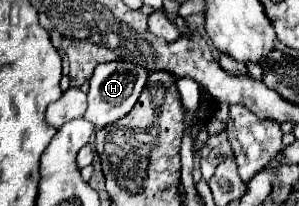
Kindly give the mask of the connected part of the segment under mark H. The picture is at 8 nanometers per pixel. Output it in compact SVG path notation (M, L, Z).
M110 61L110 63L100 63L94 69L94 75L90 79L90 89L88 89L88 109L84 119L94 125L94 129L102 129L124 115L132 111L136 105L144 85L148 79L148 71L142 69L140 65L128 63L128 61Z

